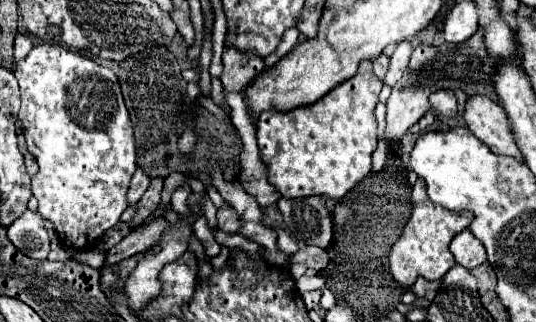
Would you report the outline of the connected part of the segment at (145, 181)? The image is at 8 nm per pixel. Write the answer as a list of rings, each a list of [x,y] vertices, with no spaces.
[[[137,168],[135,176],[133,176],[133,180],[131,180],[129,194],[127,194],[127,198],[129,198],[129,204],[135,204],[135,202],[139,202],[139,198],[145,194],[147,186],[149,186],[149,176],[147,176],[147,172],[145,172],[143,168]]]

